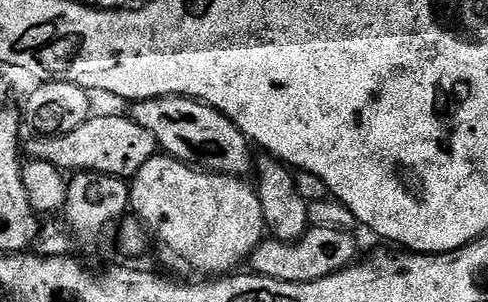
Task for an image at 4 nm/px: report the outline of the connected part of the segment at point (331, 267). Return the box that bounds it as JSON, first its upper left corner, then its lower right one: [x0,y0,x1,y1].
[251,227,358,282]

